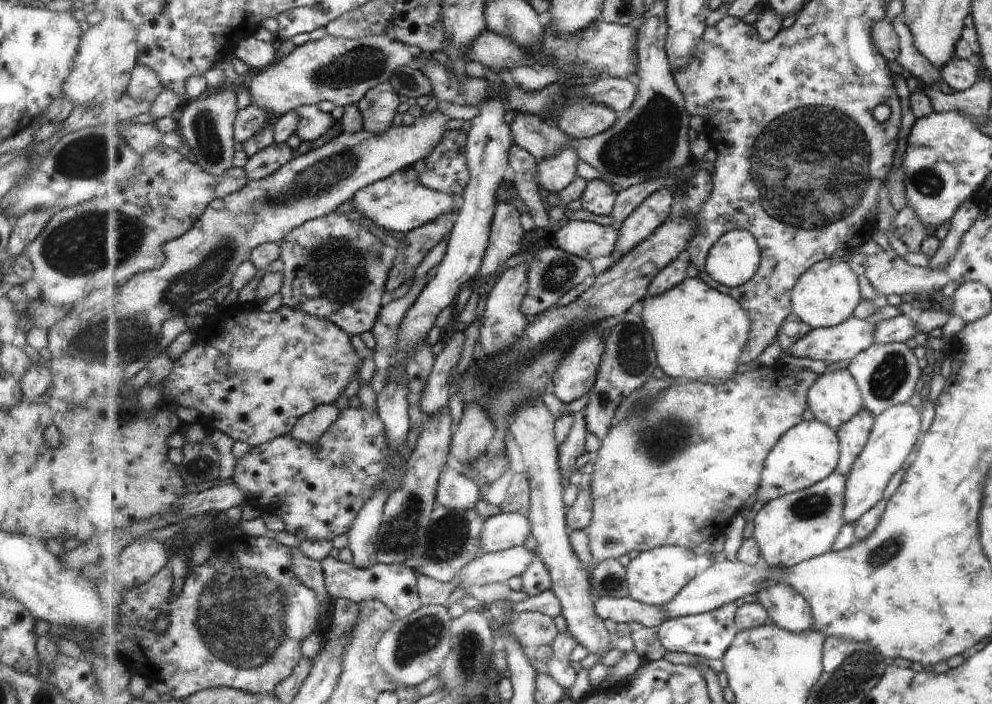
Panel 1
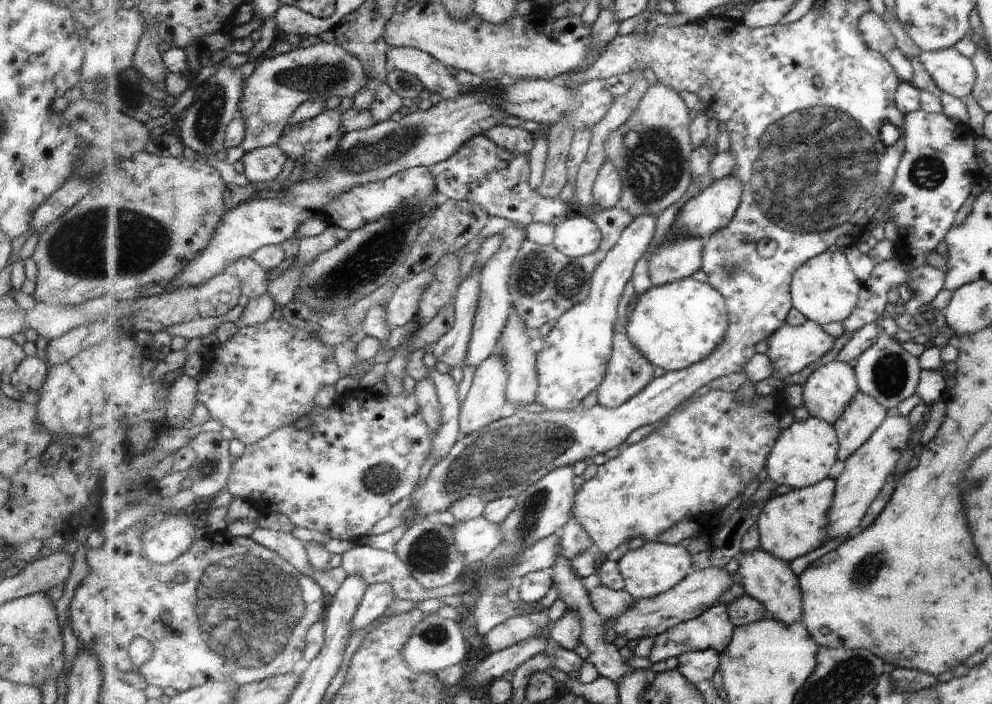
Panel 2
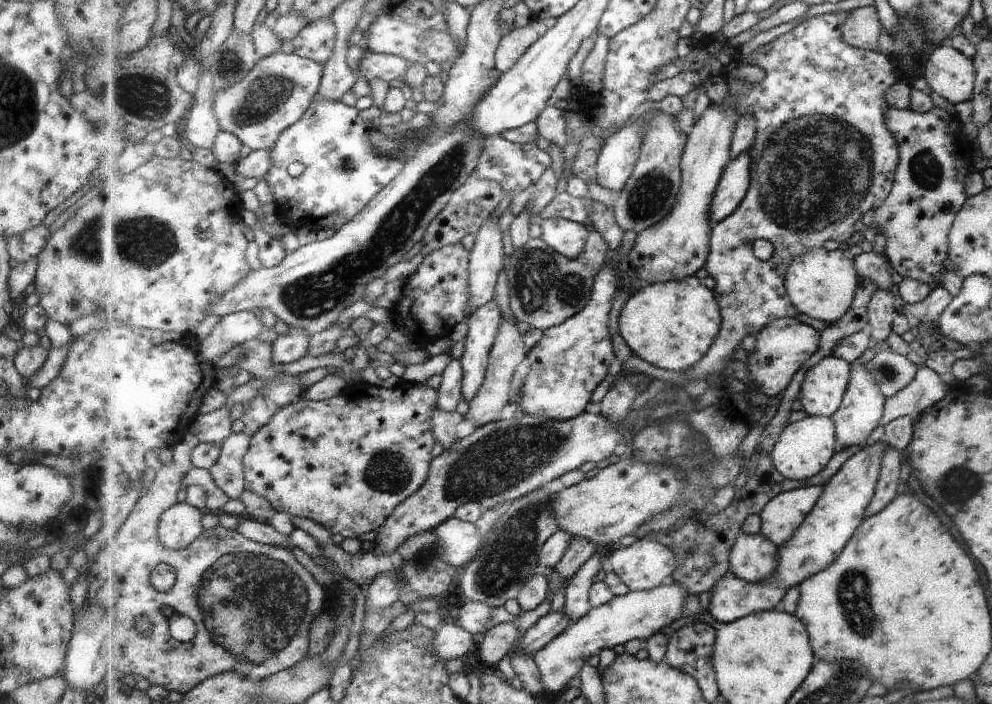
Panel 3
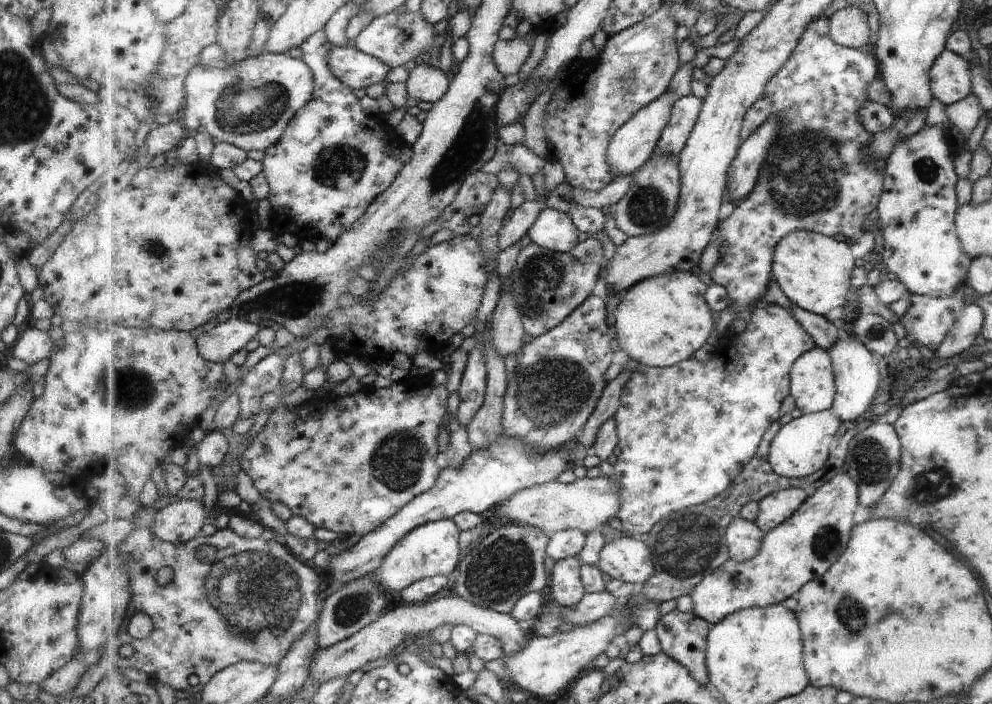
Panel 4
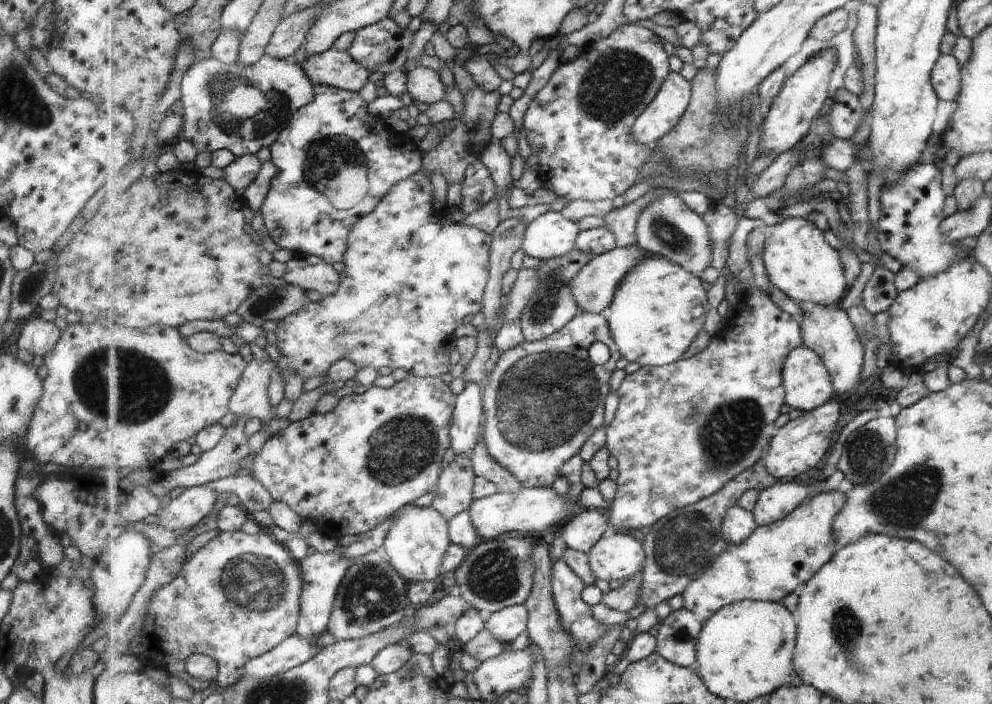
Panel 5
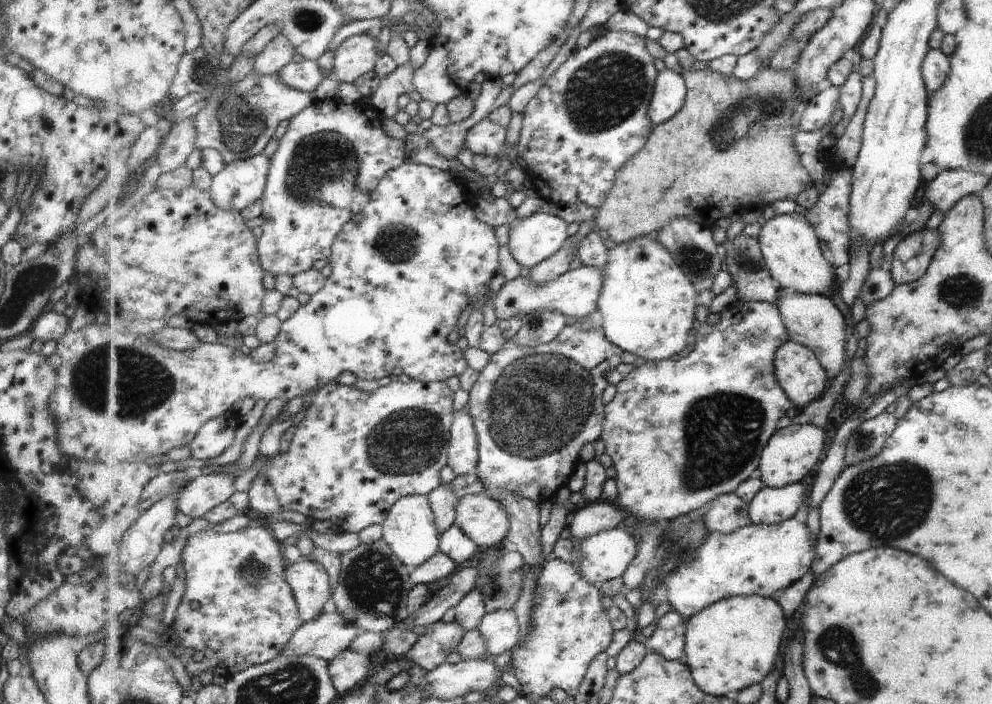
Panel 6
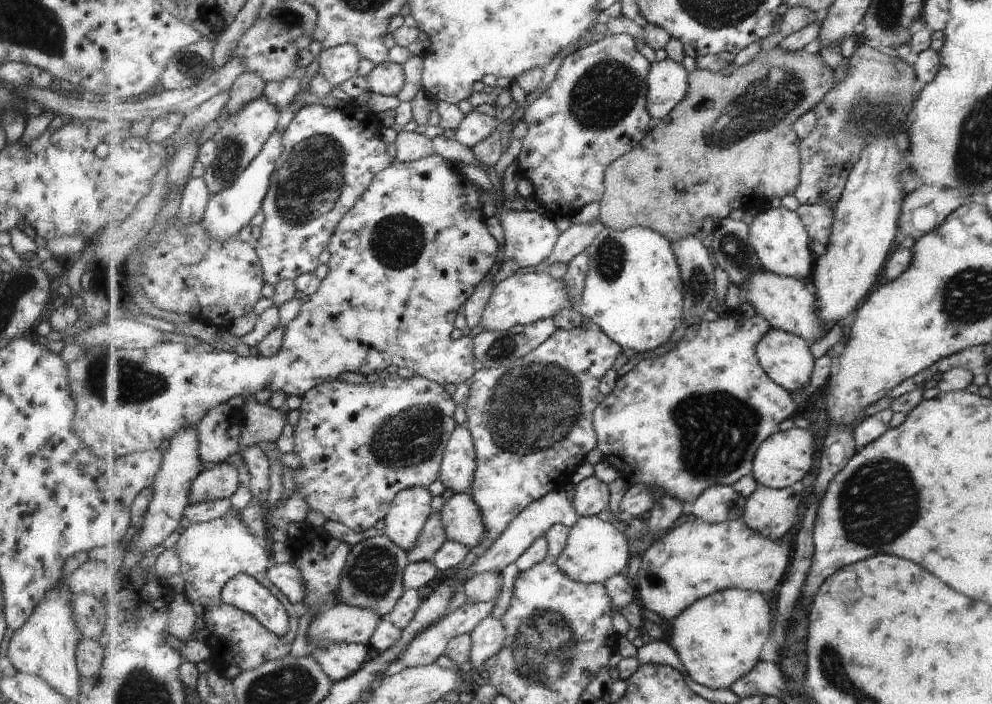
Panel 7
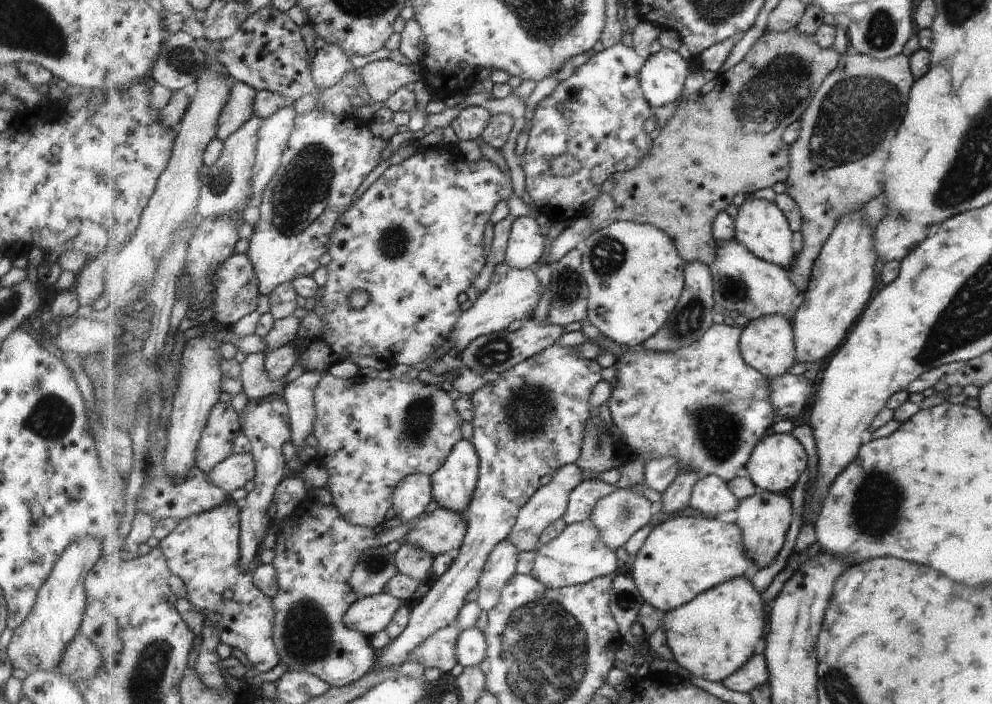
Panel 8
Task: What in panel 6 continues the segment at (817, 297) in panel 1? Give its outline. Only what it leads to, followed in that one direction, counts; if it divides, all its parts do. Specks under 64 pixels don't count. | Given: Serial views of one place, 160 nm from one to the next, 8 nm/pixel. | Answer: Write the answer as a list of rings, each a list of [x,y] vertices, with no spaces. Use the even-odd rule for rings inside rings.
[[[794,212],[775,216],[762,226],[758,239],[767,268],[783,291],[810,295],[835,293],[839,285],[835,278],[835,267],[823,256],[816,227],[805,215]]]

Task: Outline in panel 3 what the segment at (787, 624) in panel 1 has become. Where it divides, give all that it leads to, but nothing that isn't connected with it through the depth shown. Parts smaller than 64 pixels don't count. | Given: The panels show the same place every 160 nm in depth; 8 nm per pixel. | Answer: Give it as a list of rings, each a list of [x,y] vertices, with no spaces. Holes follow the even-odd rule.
[[[741,530],[730,552],[730,570],[749,582],[765,582],[777,576],[778,546],[761,533]]]

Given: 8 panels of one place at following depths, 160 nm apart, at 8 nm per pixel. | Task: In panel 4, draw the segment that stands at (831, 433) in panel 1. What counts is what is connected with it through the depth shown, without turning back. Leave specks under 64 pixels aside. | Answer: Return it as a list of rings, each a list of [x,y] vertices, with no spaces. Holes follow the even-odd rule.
[[[833,409],[818,413],[804,413],[796,419],[792,419],[780,428],[779,434],[773,440],[769,464],[773,470],[784,477],[792,479],[808,477],[821,470],[831,452],[831,440],[841,429],[842,420],[836,415]]]

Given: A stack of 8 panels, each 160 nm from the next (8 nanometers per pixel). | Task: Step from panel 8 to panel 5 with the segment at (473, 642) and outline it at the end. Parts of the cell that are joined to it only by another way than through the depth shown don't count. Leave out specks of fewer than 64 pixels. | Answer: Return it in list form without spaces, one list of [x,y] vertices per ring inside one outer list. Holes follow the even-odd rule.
[[[513,605],[490,615],[486,629],[508,646],[528,630],[529,617],[525,605]]]

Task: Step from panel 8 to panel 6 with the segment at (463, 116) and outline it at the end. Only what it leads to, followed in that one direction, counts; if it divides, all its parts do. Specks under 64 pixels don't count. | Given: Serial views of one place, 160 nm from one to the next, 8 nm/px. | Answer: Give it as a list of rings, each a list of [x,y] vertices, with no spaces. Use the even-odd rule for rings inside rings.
[[[481,119],[473,125],[466,134],[466,146],[476,154],[491,155],[504,166],[506,151],[503,149],[507,130],[491,119]]]

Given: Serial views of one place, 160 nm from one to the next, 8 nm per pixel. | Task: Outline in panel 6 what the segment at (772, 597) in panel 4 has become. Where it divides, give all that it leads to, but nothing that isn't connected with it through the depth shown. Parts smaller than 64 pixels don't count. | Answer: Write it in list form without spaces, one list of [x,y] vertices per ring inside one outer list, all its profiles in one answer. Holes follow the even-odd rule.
[[[797,518],[789,519],[778,525],[751,522],[738,528],[734,533],[709,533],[704,543],[701,543],[690,553],[688,550],[684,561],[681,561],[676,569],[664,576],[662,584],[664,588],[661,593],[663,599],[670,602],[671,610],[677,611],[688,620],[697,616],[713,603],[729,597],[761,595],[769,598],[777,590],[787,589],[793,582],[801,580],[812,569],[815,557],[816,539],[813,544],[811,530],[805,526],[805,523],[799,522]]]

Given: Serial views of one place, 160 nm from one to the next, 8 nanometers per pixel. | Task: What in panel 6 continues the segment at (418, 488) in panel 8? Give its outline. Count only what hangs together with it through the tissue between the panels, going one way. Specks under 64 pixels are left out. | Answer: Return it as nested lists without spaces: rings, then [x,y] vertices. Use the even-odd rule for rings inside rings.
[[[411,495],[400,498],[389,511],[382,524],[383,538],[389,543],[391,550],[411,570],[426,563],[440,551],[442,533],[436,523],[436,514],[428,496]]]

